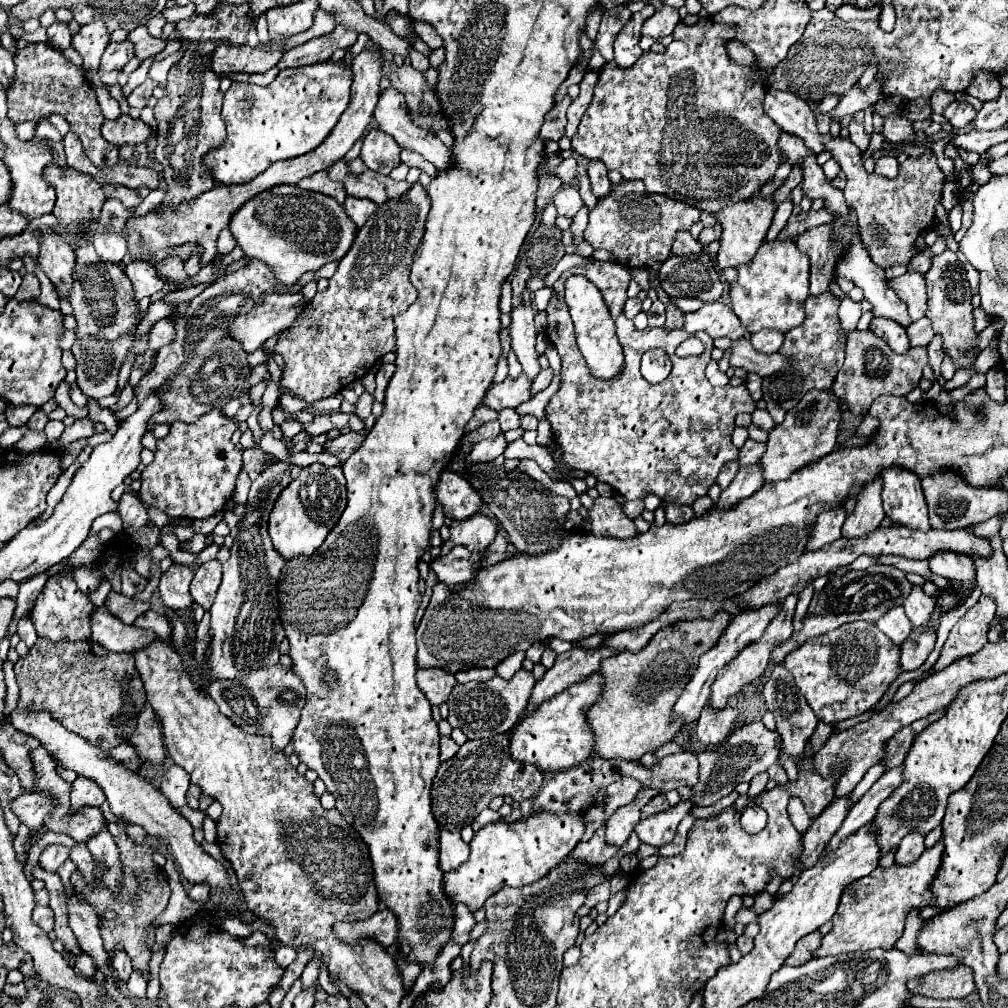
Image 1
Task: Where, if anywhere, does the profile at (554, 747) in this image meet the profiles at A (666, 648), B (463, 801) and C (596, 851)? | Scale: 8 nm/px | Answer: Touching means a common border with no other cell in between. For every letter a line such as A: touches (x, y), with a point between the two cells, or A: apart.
A: touches (589, 707)
B: touches (522, 760)
C: apart

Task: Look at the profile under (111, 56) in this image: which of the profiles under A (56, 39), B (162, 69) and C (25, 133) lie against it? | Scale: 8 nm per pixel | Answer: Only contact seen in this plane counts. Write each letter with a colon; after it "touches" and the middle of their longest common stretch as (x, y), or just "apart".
A: apart
B: apart
C: apart

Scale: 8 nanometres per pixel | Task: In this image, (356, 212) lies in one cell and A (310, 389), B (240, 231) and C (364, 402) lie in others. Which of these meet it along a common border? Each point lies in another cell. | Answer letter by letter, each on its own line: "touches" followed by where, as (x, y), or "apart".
A: touches (370, 217)
B: touches (349, 217)
C: apart

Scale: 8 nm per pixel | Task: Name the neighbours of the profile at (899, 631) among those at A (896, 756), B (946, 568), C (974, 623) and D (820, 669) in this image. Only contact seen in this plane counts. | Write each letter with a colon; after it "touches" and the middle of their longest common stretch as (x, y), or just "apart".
A: apart
B: apart
C: apart
D: touches (886, 635)

